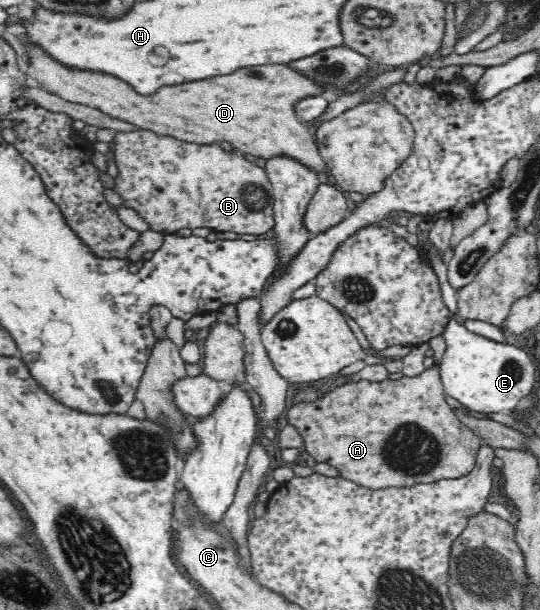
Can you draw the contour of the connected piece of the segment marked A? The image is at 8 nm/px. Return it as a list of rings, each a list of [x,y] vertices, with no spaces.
[[[434,364],[417,378],[403,377],[382,382],[359,380],[334,386],[318,399],[297,402],[289,407],[286,418],[303,435],[305,454],[309,459],[331,463],[341,471],[341,477],[357,481],[367,488],[413,486],[439,479],[458,479],[474,469],[478,450],[484,442],[461,422],[455,408],[447,404],[445,393],[439,365]]]

